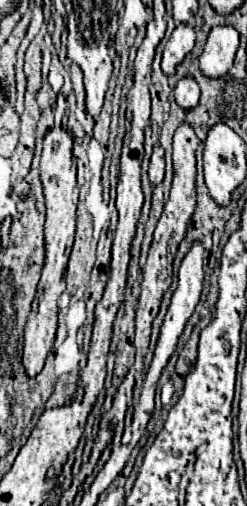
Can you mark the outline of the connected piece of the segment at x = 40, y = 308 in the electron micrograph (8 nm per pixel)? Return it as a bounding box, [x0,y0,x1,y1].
[22,128,78,378]

